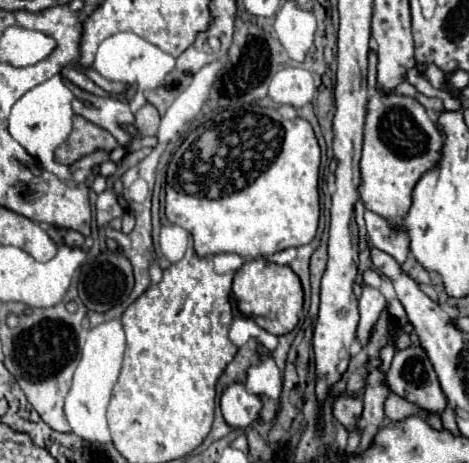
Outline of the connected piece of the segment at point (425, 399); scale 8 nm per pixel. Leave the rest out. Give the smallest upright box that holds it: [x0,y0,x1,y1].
[386,342,446,430]

